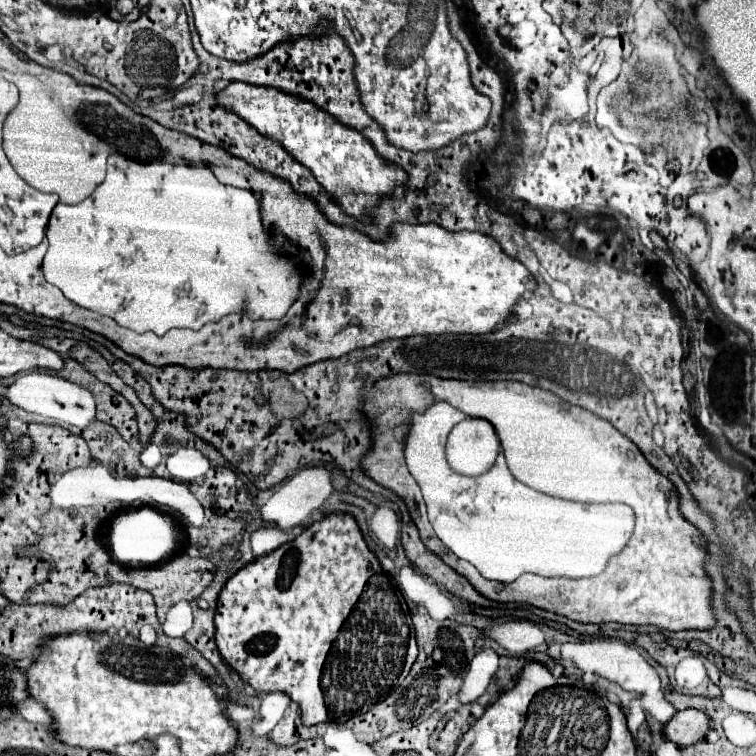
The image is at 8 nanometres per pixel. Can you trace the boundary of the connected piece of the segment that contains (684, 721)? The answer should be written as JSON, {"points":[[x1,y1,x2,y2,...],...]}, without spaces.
{"points":[[683,709,677,711,665,725,663,735,673,741,679,747,693,745,701,739,705,739,705,733,709,731,709,717,697,709]]}

